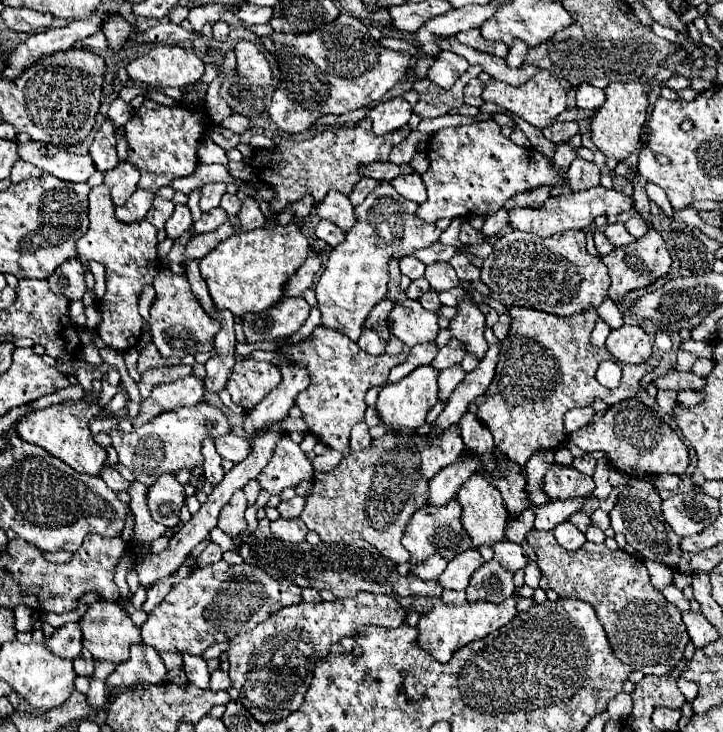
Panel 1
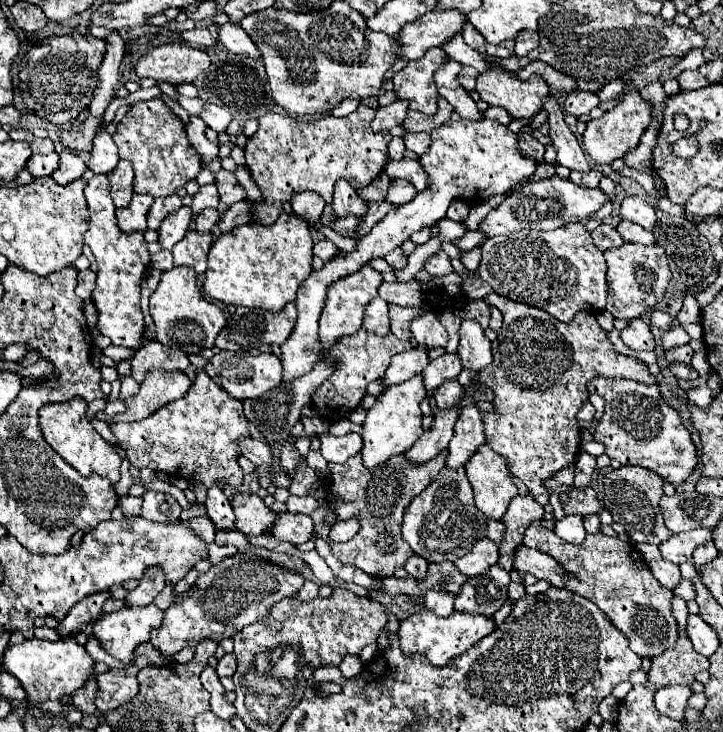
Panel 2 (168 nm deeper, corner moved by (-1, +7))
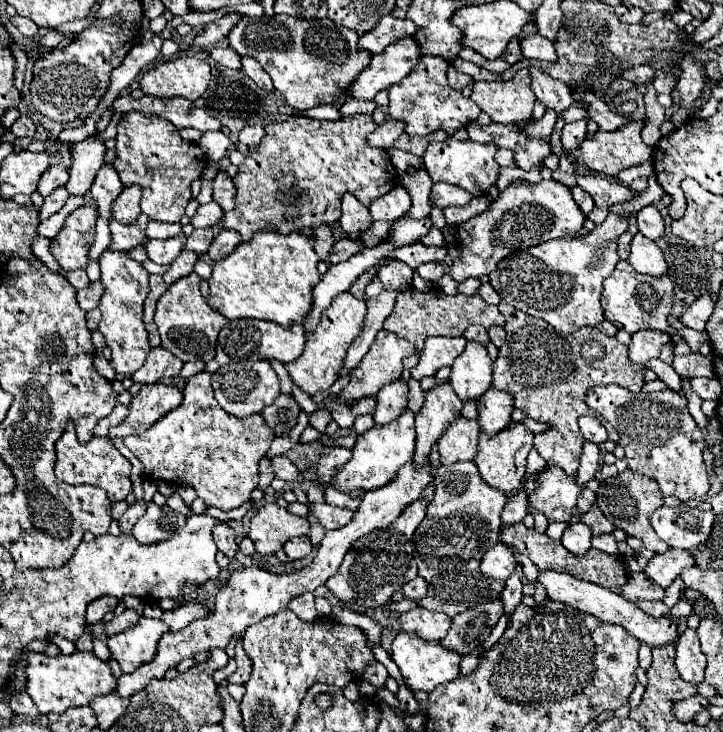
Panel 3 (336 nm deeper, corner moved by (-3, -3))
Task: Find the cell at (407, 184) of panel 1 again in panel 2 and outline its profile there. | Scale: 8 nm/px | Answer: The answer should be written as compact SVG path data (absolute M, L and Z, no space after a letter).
M393 178L391 184L389 184L385 202L391 202L391 204L401 206L401 204L405 204L405 202L411 202L415 196L417 196L417 190L413 188L413 184L409 184L407 180Z

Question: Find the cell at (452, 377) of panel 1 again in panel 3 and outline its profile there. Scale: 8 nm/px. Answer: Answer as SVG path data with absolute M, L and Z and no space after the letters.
M465 416L455 418L455 422L451 422L451 426L447 426L447 430L443 432L443 438L439 438L441 464L473 460L477 452L477 436L477 420L469 420Z

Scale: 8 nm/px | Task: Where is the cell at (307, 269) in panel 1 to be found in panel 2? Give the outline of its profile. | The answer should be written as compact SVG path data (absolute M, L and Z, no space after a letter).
M323 238L323 240L319 240L317 244L315 244L315 256L319 256L323 262L327 262L327 260L331 260L337 252L339 252L339 248L331 242L331 240L327 240L327 238Z

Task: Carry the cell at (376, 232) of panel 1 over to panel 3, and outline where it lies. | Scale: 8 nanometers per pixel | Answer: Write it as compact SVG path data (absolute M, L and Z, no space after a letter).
M351 292L339 294L333 300L333 304L323 312L323 318L321 318L317 330L311 334L311 338L307 338L305 350L299 356L299 360L285 364L291 380L311 396L319 390L327 390L339 378L341 362L343 362L351 342L361 334L365 314L367 314L367 302L365 300L355 298Z

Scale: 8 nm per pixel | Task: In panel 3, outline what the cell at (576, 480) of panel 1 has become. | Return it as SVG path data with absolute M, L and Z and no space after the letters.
M591 506L591 510L587 514L583 514L579 518L583 524L587 524L591 528L593 534L605 534L605 532L613 532L613 524L603 516L603 512L599 510L599 506Z

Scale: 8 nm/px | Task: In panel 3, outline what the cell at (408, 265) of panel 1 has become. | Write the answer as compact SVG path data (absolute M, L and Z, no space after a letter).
M391 260L389 264L385 264L379 270L377 276L379 276L381 284L385 286L385 290L389 290L389 288L409 288L413 270L401 260Z

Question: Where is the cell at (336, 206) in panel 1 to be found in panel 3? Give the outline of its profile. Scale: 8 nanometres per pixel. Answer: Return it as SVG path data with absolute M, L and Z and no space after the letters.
M343 194L341 198L341 228L349 234L355 234L355 232L363 232L371 226L371 214L369 214L369 208L363 206L353 194Z

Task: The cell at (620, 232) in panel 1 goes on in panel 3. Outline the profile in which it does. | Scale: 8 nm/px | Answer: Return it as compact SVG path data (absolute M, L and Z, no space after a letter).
M635 234L633 242L631 242L631 254L629 254L629 262L635 270L639 270L641 274L651 274L651 276L661 276L667 272L667 262L663 258L661 248L645 238L643 234Z

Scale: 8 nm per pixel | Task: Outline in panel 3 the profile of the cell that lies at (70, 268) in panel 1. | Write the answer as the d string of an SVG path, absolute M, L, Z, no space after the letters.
M91 282L87 288L83 288L83 290L77 292L77 302L79 302L79 306L87 312L87 310L97 308L101 294L103 294L101 282Z

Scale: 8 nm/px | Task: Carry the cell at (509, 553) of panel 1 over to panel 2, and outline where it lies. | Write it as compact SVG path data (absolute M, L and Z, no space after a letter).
M527 546L517 548L515 570L533 574L539 580L547 580L555 588L565 588L565 580L571 576L555 558Z

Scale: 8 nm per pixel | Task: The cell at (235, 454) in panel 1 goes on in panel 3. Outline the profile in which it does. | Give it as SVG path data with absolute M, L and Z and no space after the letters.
M275 456L275 458L269 460L269 464L271 464L275 476L281 478L283 482L293 482L293 480L297 480L299 470L297 470L297 466L295 466L291 460L287 460L285 456Z

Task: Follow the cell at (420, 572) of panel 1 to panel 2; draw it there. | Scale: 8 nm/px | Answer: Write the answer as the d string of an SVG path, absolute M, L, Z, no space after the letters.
M411 556L411 558L407 560L407 564L405 564L405 570L407 570L407 574L409 574L411 578L423 580L423 578L425 578L425 572L427 572L427 562L421 560L419 556Z

